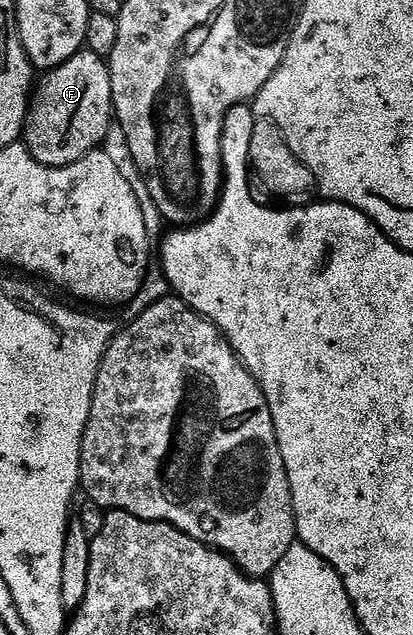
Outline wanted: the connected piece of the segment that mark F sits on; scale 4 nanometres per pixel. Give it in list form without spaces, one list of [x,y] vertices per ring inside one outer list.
[[[80,51],[68,61],[50,70],[43,82],[38,82],[27,111],[25,144],[37,163],[52,169],[80,161],[87,153],[94,153],[104,144],[106,135],[113,128],[113,87],[108,62],[90,51]]]

